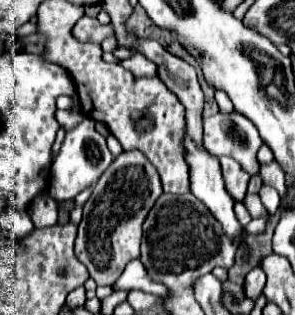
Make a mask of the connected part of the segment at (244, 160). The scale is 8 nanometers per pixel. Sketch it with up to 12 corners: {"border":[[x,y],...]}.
{"border":[[240,112],[204,118],[204,146],[252,176],[262,138]]}

